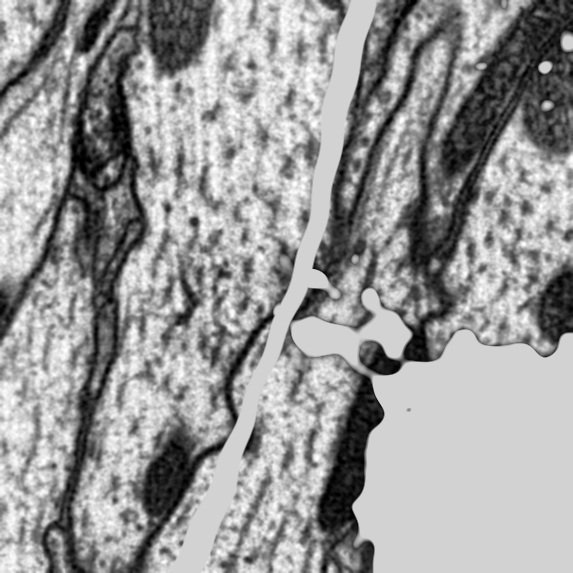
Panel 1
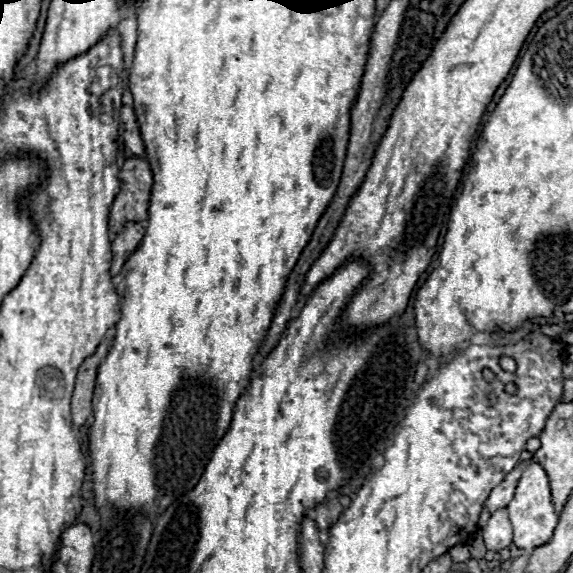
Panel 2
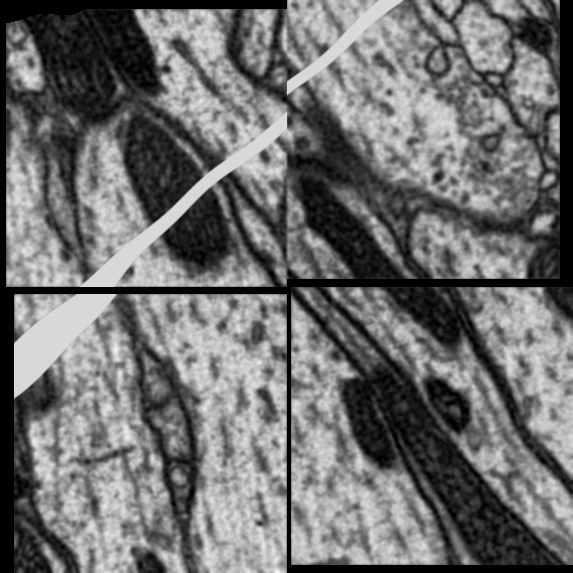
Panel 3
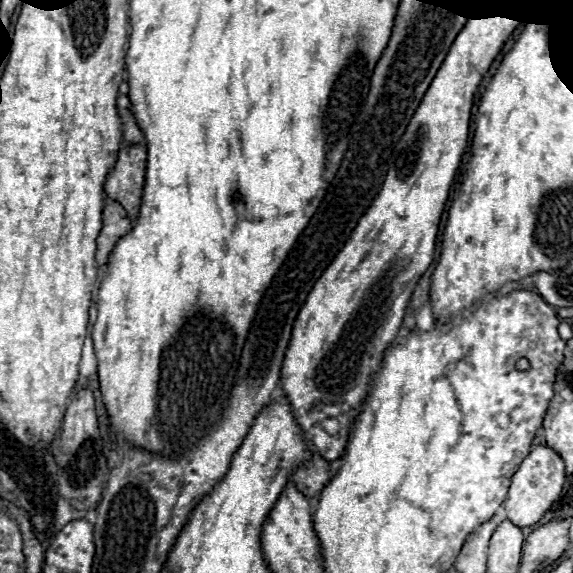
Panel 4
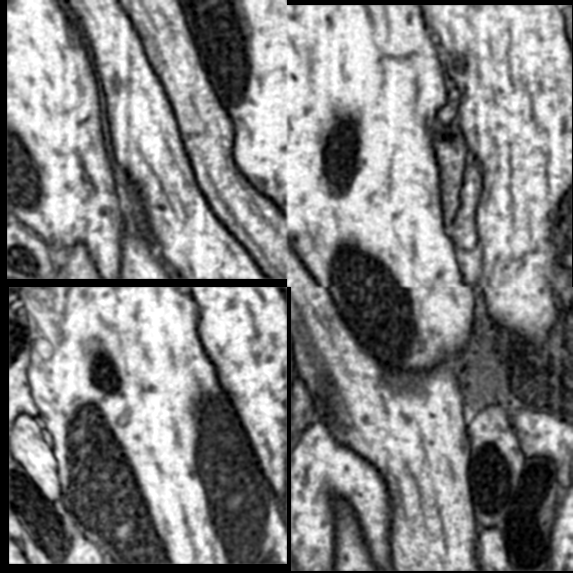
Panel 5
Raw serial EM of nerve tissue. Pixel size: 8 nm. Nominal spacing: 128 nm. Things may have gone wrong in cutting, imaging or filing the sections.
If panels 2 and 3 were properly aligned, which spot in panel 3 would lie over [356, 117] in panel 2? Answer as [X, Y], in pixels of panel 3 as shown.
[397, 443]

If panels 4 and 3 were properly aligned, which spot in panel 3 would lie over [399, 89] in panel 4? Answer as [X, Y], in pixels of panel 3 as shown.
[444, 462]

